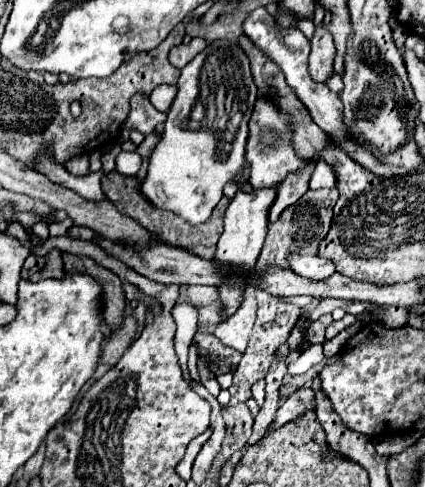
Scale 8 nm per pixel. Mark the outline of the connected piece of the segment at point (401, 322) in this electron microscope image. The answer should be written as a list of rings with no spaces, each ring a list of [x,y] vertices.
[[[388,306],[383,316],[387,328],[400,328],[408,323],[409,312],[406,308]]]

